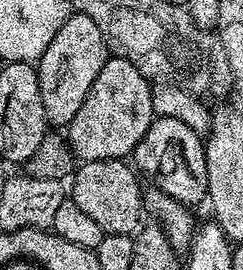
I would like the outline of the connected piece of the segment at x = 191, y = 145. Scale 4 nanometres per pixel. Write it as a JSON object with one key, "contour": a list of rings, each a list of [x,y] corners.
{"contour":[[[154,116],[151,127],[147,127],[143,139],[139,139],[134,147],[131,161],[146,178],[149,176],[153,180],[150,182],[156,188],[180,205],[196,207],[208,198],[205,141],[202,134],[196,133],[180,119]]]}

